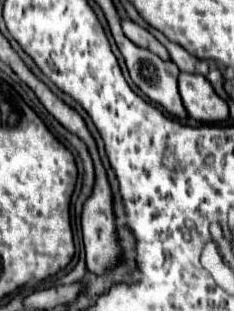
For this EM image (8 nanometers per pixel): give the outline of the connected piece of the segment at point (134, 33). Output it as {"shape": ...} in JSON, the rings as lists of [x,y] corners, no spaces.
{"shape":[[[130,19],[122,21],[122,29],[124,29],[124,35],[126,35],[132,43],[136,43],[138,47],[150,49],[150,51],[156,53],[160,59],[170,59],[166,47],[164,47],[154,35],[150,35],[146,29],[142,29],[140,25],[136,25],[134,21],[130,21]]]}

